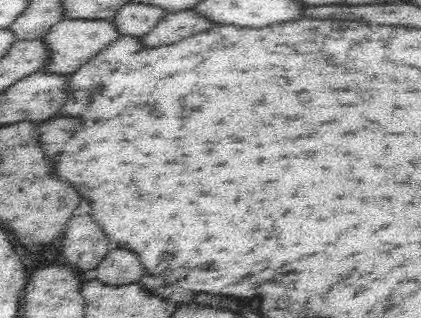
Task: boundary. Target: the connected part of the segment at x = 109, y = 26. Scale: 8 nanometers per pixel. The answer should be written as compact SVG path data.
M65 18L55 24L43 39L50 49L50 64L46 67L46 71L71 75L121 36L123 35L113 20Z

